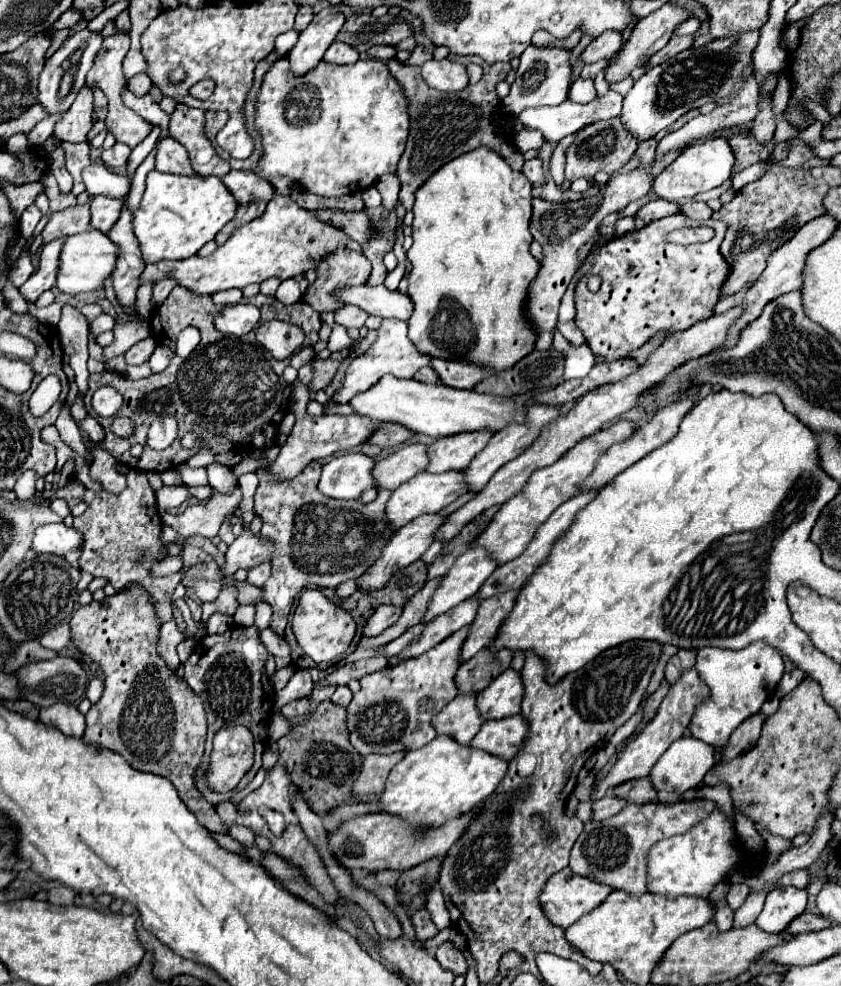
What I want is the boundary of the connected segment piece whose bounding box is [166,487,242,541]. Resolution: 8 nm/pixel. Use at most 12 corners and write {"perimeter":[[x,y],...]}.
{"perimeter":[[238,487],[188,507],[178,517],[166,515],[182,535],[208,539],[242,501]]}

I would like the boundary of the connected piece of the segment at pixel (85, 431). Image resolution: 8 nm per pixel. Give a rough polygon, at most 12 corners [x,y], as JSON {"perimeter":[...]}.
{"perimeter":[[86,417],[78,427],[82,435],[94,441],[104,439],[100,423]]}

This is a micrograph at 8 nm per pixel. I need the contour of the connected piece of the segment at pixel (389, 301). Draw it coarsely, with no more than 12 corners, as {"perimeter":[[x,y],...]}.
{"perimeter":[[386,285],[340,289],[338,299],[370,315],[407,321],[408,293]]}

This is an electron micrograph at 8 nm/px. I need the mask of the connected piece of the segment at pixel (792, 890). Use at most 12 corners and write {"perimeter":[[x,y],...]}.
{"perimeter":[[776,887],[756,925],[782,933],[808,901],[806,889]]}

